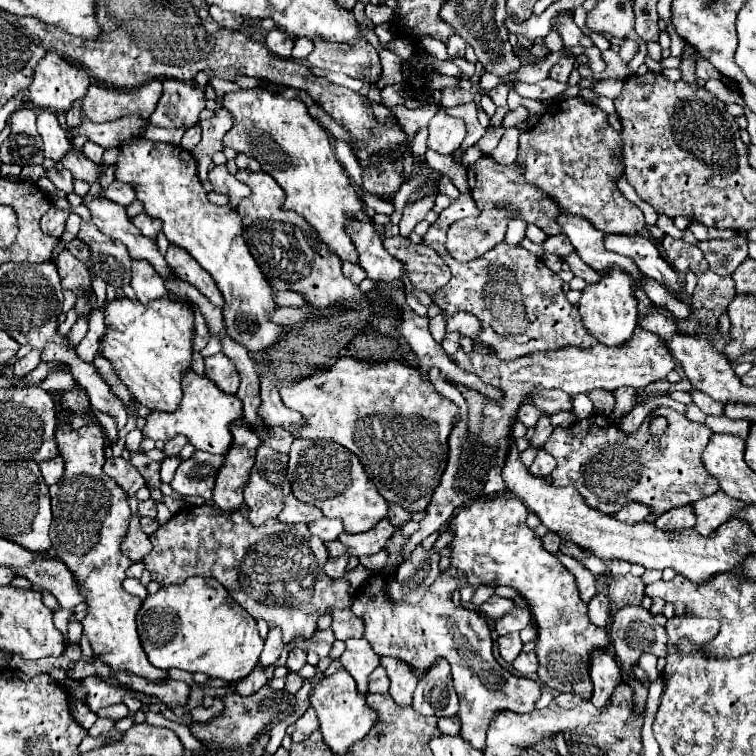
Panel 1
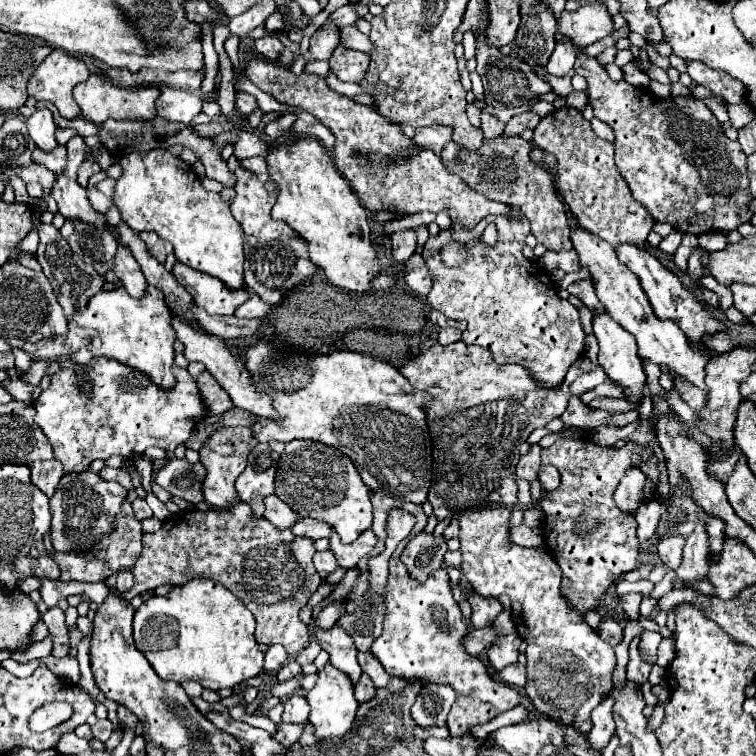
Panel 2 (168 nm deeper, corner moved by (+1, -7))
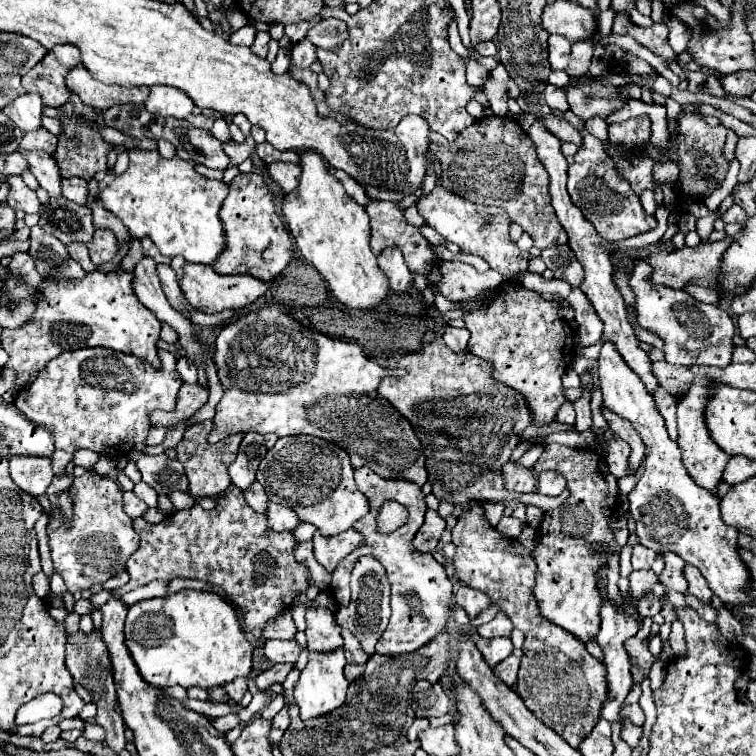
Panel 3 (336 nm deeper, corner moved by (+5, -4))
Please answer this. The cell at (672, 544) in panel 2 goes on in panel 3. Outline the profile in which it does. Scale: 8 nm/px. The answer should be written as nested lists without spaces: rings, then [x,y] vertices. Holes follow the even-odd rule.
[[[663,553],[663,559],[665,559],[665,571],[659,575],[661,585],[667,591],[677,591],[681,595],[687,595],[687,579],[683,575],[685,561],[681,561],[681,557],[677,557],[675,553]]]

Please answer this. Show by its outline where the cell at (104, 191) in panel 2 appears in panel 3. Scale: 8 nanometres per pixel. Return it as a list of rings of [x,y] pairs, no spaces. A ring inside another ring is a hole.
[[[63,177],[61,179],[61,193],[65,199],[73,201],[73,203],[85,203],[87,197],[87,181],[83,181],[81,177]]]

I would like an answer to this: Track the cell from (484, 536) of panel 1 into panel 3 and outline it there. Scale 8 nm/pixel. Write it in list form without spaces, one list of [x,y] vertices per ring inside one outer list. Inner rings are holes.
[[[473,505],[467,513],[463,513],[451,533],[457,547],[453,557],[457,577],[467,587],[483,591],[485,595],[489,593],[491,603],[497,605],[499,611],[503,611],[511,623],[525,633],[525,655],[521,659],[515,689],[517,695],[537,719],[577,749],[579,743],[593,731],[603,705],[609,701],[605,665],[591,657],[585,645],[581,645],[581,641],[577,641],[571,633],[565,633],[565,629],[539,615],[537,603],[533,601],[533,577],[537,565],[533,565],[531,551],[491,527],[481,507]]]

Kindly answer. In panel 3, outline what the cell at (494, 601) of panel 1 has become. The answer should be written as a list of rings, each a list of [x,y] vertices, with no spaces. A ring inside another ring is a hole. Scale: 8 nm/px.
[[[459,587],[459,591],[455,593],[455,601],[459,607],[463,607],[467,611],[467,615],[473,619],[475,615],[479,615],[483,609],[489,607],[489,597],[477,589],[471,587]]]

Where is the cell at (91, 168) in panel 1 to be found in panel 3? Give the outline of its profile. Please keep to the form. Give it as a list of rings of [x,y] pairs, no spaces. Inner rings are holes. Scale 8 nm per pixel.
[[[45,129],[29,131],[21,139],[21,147],[25,147],[25,149],[45,149],[47,153],[53,153],[55,145],[57,145],[57,137],[49,131],[45,131]]]

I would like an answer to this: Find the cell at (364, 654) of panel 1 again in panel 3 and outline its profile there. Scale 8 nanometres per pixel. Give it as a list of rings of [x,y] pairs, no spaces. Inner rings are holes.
[[[309,607],[305,613],[307,621],[307,649],[309,651],[333,651],[341,647],[341,627],[335,621],[333,611],[321,607]]]

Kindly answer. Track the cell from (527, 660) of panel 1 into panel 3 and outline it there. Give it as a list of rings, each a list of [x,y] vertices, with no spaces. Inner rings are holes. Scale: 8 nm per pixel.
[[[509,655],[505,661],[501,661],[499,665],[493,667],[495,677],[499,677],[505,685],[513,687],[517,681],[517,671],[519,671],[519,659],[515,655]]]

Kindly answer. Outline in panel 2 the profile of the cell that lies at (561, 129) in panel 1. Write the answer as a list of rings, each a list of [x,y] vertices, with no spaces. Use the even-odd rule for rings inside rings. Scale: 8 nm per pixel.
[[[561,108],[547,114],[533,130],[531,160],[543,168],[545,154],[553,154],[557,160],[555,186],[559,196],[569,206],[577,224],[591,234],[603,238],[611,246],[629,242],[637,246],[647,244],[647,234],[653,228],[653,218],[641,204],[629,196],[629,188],[623,176],[617,172],[613,160],[613,144],[601,140],[591,130],[591,122],[583,118],[577,108]]]

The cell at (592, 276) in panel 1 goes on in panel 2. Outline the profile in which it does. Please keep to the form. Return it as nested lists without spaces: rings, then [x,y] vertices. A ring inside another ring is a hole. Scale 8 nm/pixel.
[[[577,280],[577,282],[569,284],[567,290],[569,290],[573,296],[577,296],[589,310],[597,310],[597,308],[605,310],[603,304],[599,302],[597,294],[595,294],[595,288],[593,288],[593,282],[591,282],[591,280]]]

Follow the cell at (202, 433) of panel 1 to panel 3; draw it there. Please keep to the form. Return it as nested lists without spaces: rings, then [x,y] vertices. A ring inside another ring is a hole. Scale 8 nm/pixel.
[[[105,347],[65,351],[51,359],[31,385],[17,393],[15,407],[29,421],[47,427],[55,437],[51,461],[57,475],[65,471],[75,449],[91,449],[119,459],[137,443],[145,443],[151,429],[149,413],[153,409],[171,411],[171,403],[183,385],[175,369],[177,355],[159,349],[159,359],[161,367],[153,369],[137,357]]]

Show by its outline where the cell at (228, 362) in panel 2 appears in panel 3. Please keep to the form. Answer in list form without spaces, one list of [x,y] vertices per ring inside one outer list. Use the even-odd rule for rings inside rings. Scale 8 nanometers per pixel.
[[[143,257],[135,265],[135,269],[133,269],[133,291],[135,291],[137,299],[159,317],[159,321],[169,323],[177,331],[179,341],[181,341],[183,349],[187,351],[187,357],[203,363],[207,349],[199,341],[193,339],[193,325],[189,325],[189,321],[185,321],[185,317],[181,317],[181,313],[169,305],[169,301],[161,289],[159,277],[155,273],[155,265],[157,263],[151,257]]]

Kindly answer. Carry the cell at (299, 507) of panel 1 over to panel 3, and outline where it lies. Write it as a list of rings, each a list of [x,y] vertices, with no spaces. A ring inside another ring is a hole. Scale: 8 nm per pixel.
[[[253,481],[253,485],[243,491],[243,497],[245,497],[247,505],[249,505],[253,511],[265,513],[265,501],[269,501],[269,499],[265,497],[265,491],[263,491],[263,487],[261,487],[259,481]]]

